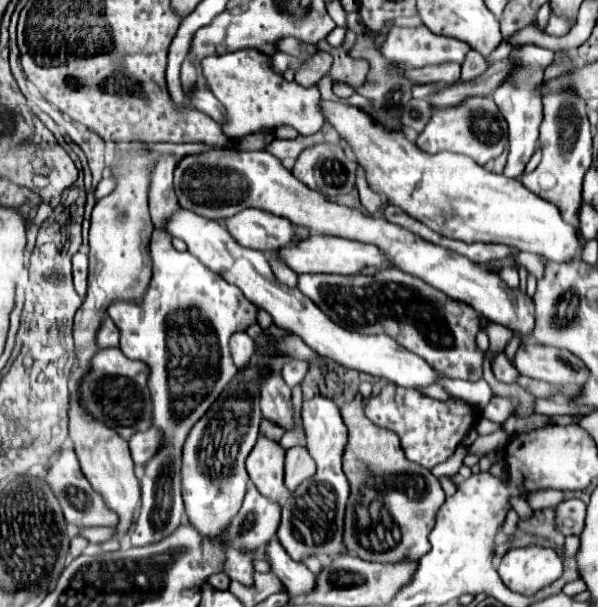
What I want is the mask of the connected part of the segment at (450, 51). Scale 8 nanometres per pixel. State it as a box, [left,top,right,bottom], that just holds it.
[380,27,472,67]

